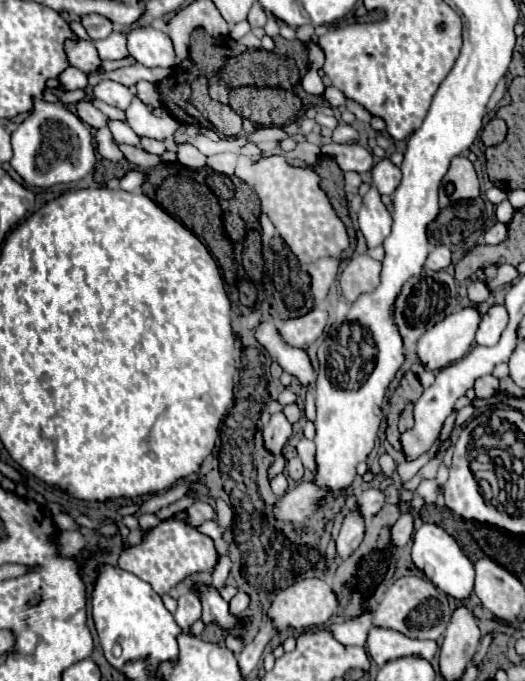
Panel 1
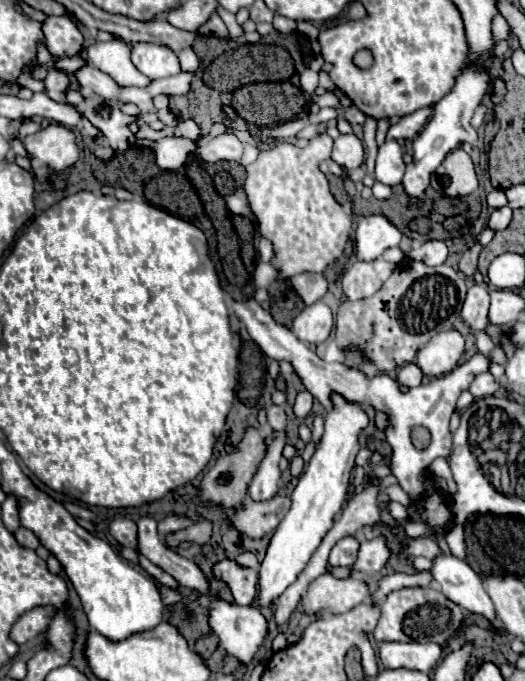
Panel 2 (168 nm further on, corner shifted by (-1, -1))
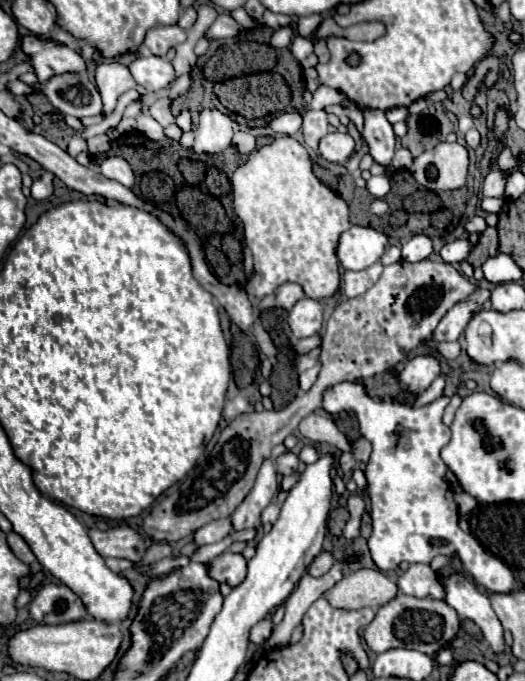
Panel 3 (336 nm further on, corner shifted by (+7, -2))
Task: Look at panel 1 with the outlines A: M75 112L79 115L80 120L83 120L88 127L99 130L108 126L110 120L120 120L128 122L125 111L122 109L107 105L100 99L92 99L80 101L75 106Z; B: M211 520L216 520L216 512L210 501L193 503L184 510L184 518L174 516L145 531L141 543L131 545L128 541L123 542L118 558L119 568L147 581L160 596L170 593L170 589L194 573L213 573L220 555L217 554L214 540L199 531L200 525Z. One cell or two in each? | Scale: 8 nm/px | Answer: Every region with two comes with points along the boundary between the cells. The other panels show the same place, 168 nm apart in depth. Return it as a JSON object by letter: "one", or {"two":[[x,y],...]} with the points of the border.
{"A":{"two":[[90,102],[100,110],[110,119]]},"B":"one"}

